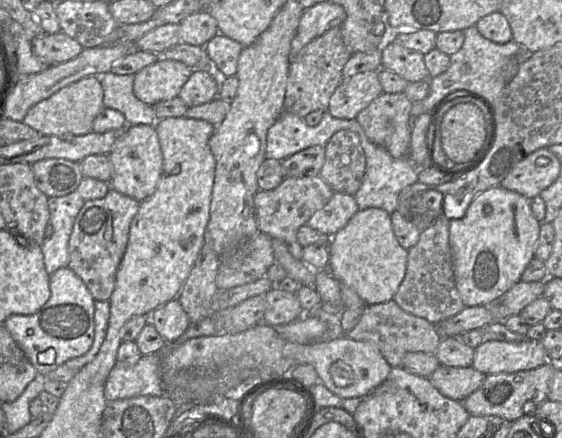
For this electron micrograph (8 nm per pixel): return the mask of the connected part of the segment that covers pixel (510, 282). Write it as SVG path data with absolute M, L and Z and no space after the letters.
M498 185L479 193L462 218L450 220L449 244L455 284L466 307L484 306L521 281L523 271L534 257L542 224L533 215L530 203L531 199Z

